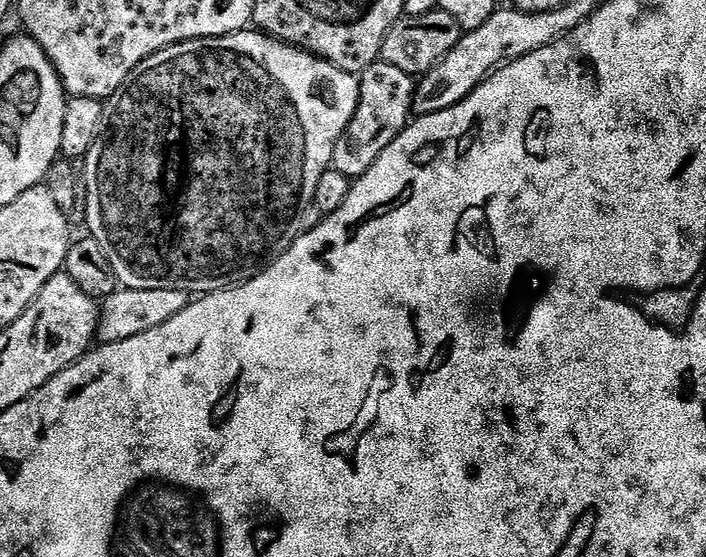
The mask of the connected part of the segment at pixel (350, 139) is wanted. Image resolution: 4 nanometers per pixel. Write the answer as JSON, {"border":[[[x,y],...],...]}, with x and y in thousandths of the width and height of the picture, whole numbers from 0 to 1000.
{"border":[[[540,106],[525,115],[518,127],[508,131],[507,142],[510,145],[507,197],[490,226],[484,248],[479,248],[470,278],[470,300],[496,320],[513,320],[520,309],[525,309],[530,291],[535,291],[535,276],[541,276],[541,269],[547,269],[547,262],[552,262],[552,255],[558,255],[558,248],[564,248],[564,241],[569,241],[569,233],[578,228],[586,208],[584,178],[591,153],[591,145],[581,133],[575,133],[575,126],[564,126],[564,118],[552,118]]]}

